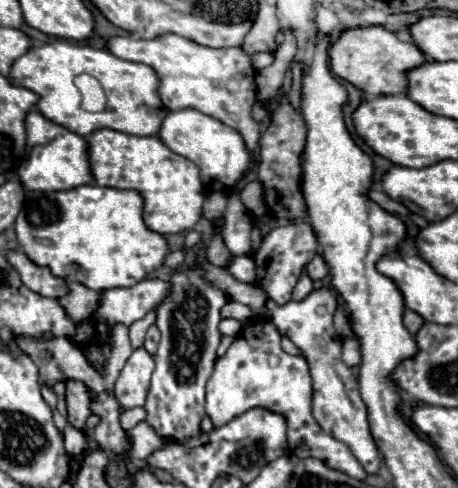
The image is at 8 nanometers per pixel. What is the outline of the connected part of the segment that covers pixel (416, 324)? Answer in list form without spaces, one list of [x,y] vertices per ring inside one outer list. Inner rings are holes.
[[[405,310],[405,314],[403,314],[403,324],[405,324],[405,328],[411,332],[411,334],[415,334],[421,326],[423,326],[423,318],[419,316],[419,314],[415,314],[413,310]]]

